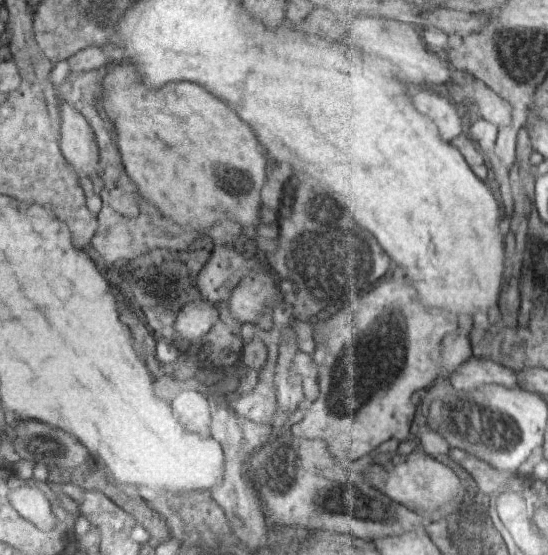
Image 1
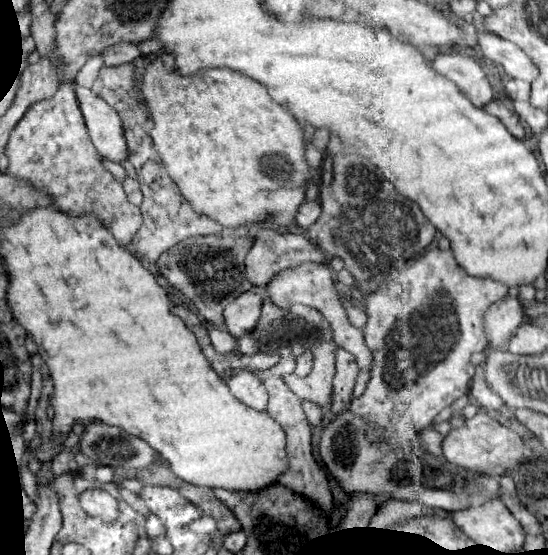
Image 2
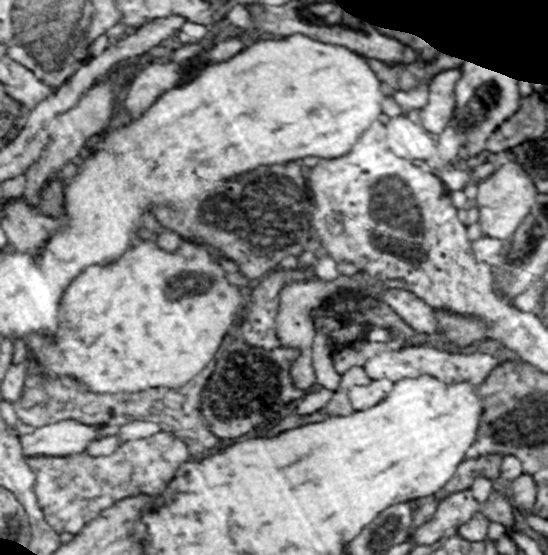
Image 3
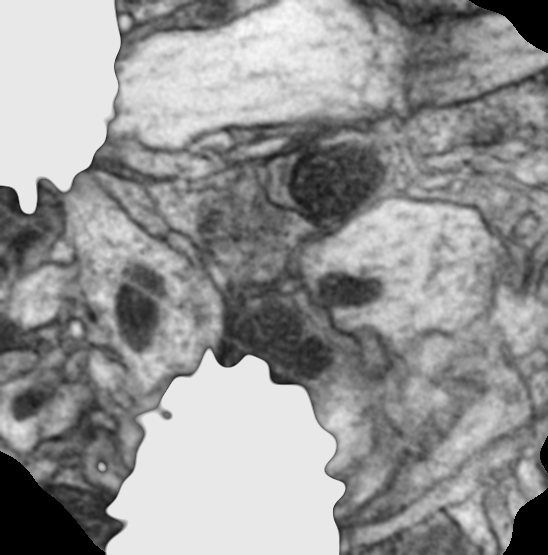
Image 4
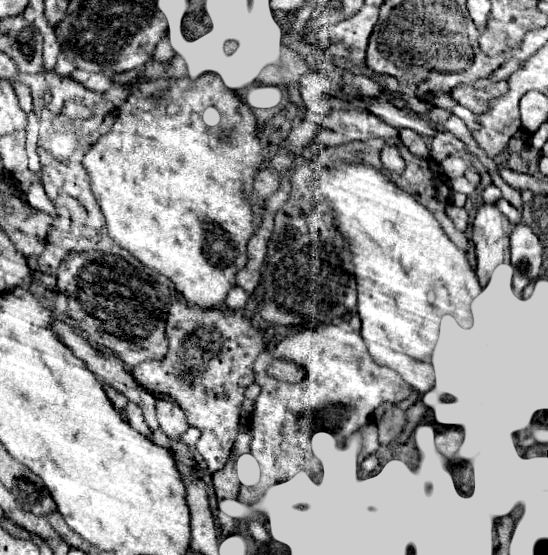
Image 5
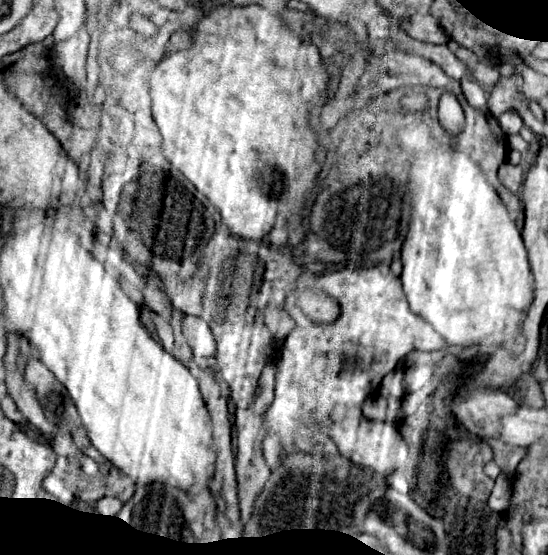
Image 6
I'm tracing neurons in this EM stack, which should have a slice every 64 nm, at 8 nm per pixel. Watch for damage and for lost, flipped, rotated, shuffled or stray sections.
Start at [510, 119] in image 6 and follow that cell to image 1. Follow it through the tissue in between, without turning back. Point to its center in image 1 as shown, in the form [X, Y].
[485, 135]

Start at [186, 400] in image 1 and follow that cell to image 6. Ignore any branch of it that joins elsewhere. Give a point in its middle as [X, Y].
[163, 323]

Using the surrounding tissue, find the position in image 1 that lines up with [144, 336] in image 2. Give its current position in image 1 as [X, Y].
[91, 342]

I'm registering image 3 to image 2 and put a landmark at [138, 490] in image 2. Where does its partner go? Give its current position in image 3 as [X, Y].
[424, 533]

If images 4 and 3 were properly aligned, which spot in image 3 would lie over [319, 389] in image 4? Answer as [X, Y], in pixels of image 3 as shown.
[204, 180]

